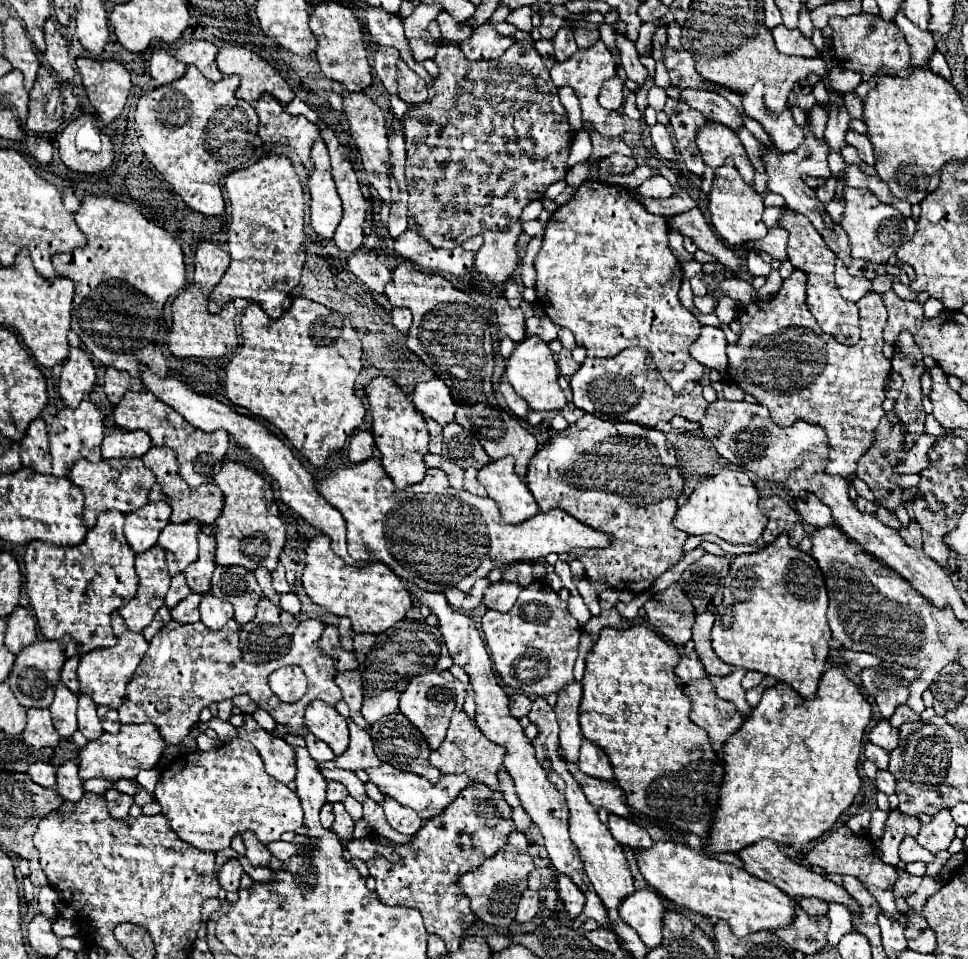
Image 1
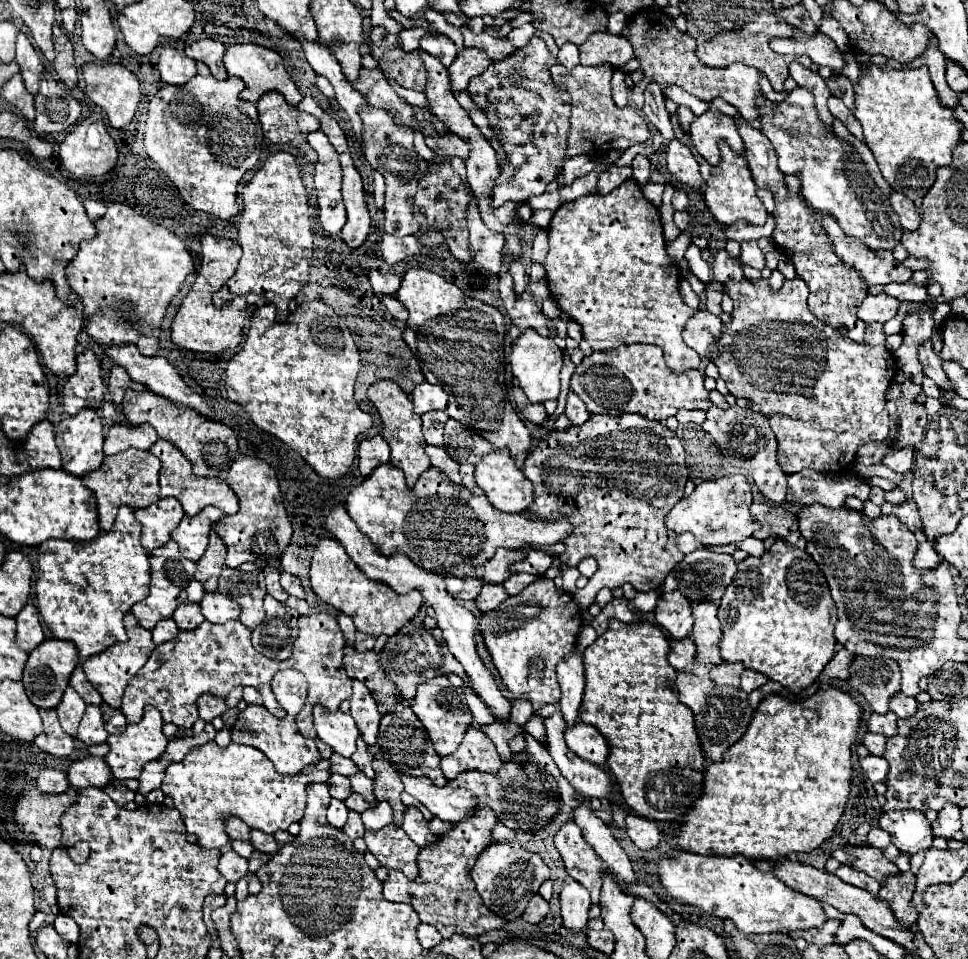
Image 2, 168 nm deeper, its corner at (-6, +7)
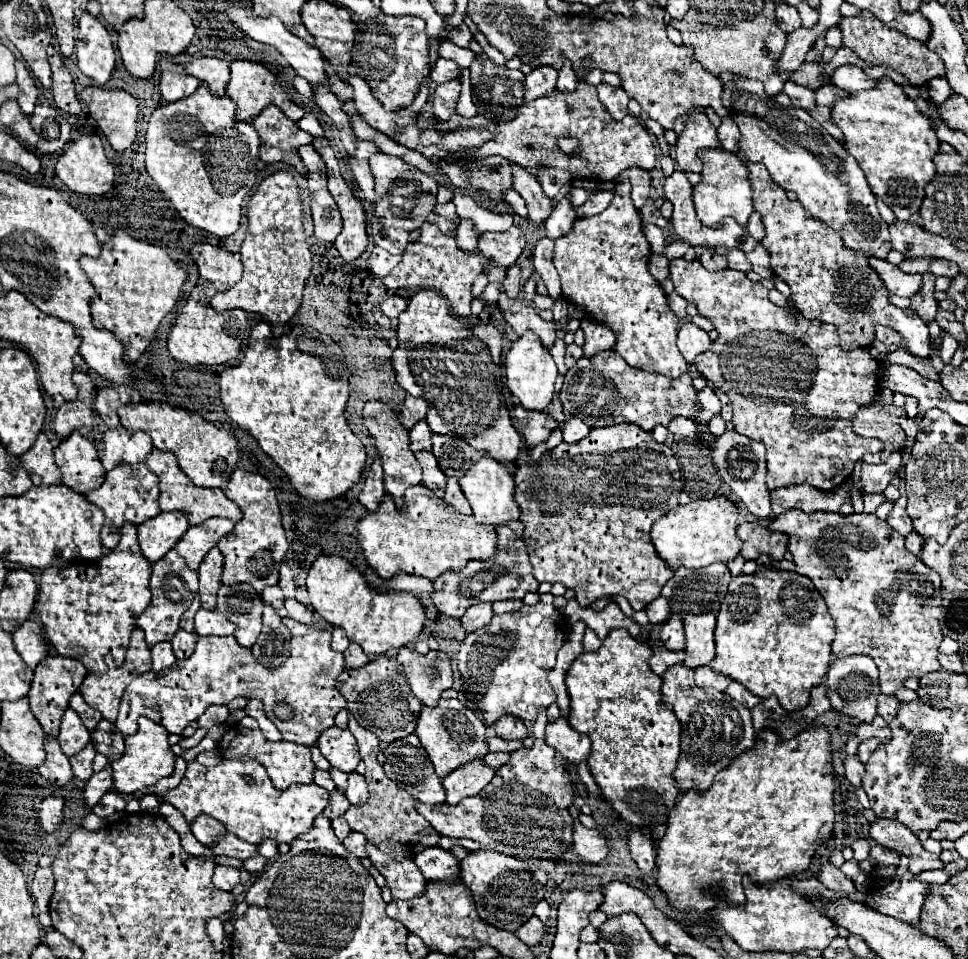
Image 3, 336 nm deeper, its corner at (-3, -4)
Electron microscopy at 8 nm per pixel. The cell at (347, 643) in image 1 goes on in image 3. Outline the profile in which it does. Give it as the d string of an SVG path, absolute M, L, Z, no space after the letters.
M334 627L334 631L332 631L332 649L342 653L342 651L346 651L346 649L348 649L348 645L350 645L350 641L348 641L346 633L344 633L342 629Z

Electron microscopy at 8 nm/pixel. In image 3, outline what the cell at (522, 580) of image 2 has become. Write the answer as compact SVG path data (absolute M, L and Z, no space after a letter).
M506 599L506 601L496 601L492 605L494 613L510 613L510 611L516 611L518 607L522 607L522 601L514 601L514 599Z

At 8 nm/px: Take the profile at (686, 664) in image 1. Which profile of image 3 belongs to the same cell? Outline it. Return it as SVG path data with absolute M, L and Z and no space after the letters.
M654 647L654 655L650 659L650 669L656 675L662 677L668 667L678 665L678 663L684 663L684 659L686 659L686 653L684 651L668 651L668 649L656 649Z

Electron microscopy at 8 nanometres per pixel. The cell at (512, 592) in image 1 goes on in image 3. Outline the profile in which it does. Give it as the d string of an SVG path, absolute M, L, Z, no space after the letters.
M478 603L478 605L472 605L464 615L462 615L462 627L466 629L466 633L472 633L476 631L478 627L490 623L494 617L494 611L492 611L492 603Z

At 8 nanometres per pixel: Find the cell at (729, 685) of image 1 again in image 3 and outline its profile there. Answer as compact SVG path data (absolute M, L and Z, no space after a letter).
M708 665L706 667L698 667L696 669L696 685L698 687L714 687L718 691L726 691L726 687L730 685L730 677L712 671Z

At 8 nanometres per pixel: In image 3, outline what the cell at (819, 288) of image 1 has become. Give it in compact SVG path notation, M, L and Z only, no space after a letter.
M748 161L746 165L754 191L754 209L762 215L766 227L762 245L770 253L772 271L790 285L790 299L796 309L806 319L832 323L840 335L840 347L844 351L870 345L874 339L874 325L880 323L890 325L902 335L908 353L928 359L930 337L926 323L912 311L898 309L888 301L888 291L882 287L874 269L866 263L866 255L844 247L838 233L830 231L830 227L822 227L816 219L810 219L800 201L790 201L786 191L770 179L770 173L762 163Z

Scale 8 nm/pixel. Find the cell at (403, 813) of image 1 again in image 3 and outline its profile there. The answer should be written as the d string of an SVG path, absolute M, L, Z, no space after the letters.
M426 847L426 851L416 853L414 861L422 871L422 875L426 877L426 881L456 879L460 875L458 859L442 847Z

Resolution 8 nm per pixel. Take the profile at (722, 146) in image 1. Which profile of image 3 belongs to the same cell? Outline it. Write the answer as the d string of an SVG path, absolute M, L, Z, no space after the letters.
M694 113L686 123L686 129L678 135L676 141L676 163L682 171L702 171L702 161L698 159L700 149L714 149L720 147L718 131L708 121L706 113Z

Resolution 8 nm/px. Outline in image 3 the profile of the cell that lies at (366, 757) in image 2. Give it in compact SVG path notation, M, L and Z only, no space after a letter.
M356 771L350 773L350 775L348 775L348 787L346 787L344 795L348 797L348 801L350 801L352 805L362 805L362 803L366 803L366 799L368 799L368 785L366 785L364 775L360 775L360 773L356 773Z

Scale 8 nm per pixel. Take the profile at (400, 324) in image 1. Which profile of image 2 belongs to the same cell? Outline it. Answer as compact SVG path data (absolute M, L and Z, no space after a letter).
M383 296L383 302L385 302L389 314L391 314L395 320L401 320L401 322L407 320L407 310L405 310L405 306L403 306L399 300L395 300L395 298L391 298L391 296Z

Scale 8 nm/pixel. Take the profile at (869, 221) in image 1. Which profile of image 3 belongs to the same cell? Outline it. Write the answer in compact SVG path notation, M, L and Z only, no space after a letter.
M738 77L726 83L722 101L730 107L730 117L742 133L738 147L750 161L764 163L772 181L786 191L794 191L806 213L832 227L848 249L886 259L892 249L888 223L878 213L876 195L870 191L858 161L840 141L812 119L806 109L780 107L774 97L766 97L758 81Z

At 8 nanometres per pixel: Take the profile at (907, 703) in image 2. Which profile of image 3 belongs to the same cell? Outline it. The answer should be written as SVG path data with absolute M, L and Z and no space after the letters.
M880 693L880 697L878 697L878 715L882 715L886 723L890 723L896 717L900 705L902 703L896 697L888 697L888 695Z

